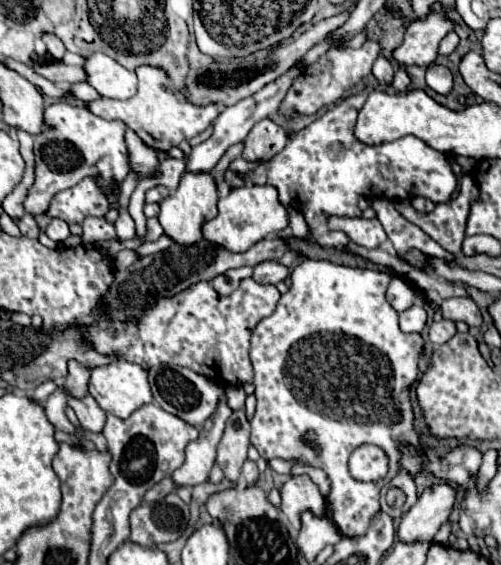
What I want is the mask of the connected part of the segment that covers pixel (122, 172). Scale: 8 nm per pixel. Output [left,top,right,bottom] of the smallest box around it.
[26,103,128,215]

